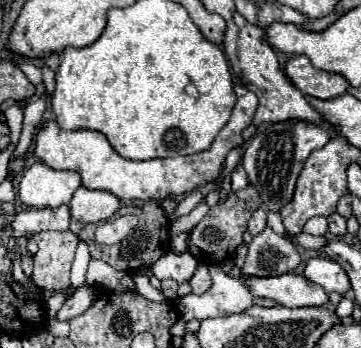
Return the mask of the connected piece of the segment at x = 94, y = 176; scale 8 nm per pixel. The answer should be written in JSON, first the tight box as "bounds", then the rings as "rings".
{"bounds":[35,84,257,200],"rings":[[[243,84],[235,86],[237,104],[233,108],[233,114],[229,122],[223,126],[223,130],[217,134],[213,146],[205,152],[193,154],[193,156],[179,156],[179,158],[155,158],[145,162],[133,162],[127,158],[121,158],[107,138],[101,132],[93,130],[63,130],[57,122],[45,122],[43,128],[35,136],[35,154],[39,160],[43,160],[53,170],[73,170],[81,174],[83,186],[91,190],[107,190],[115,194],[119,200],[165,200],[169,194],[189,194],[197,186],[213,182],[219,178],[223,170],[225,156],[229,150],[239,148],[245,144],[241,132],[251,124],[253,114],[257,110],[257,96],[247,90]]]}

